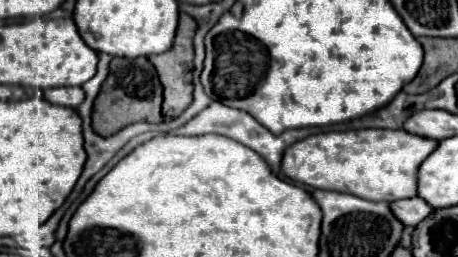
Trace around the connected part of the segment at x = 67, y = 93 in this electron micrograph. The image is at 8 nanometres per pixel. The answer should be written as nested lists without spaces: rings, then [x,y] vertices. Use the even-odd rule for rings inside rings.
[[[56,87],[56,89],[46,89],[44,99],[48,99],[54,105],[76,109],[84,101],[84,91],[82,87]]]

